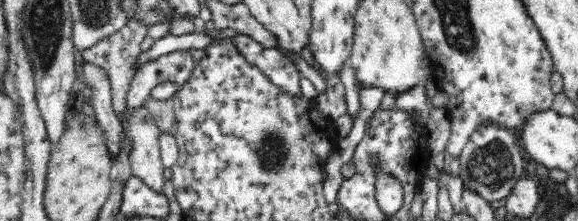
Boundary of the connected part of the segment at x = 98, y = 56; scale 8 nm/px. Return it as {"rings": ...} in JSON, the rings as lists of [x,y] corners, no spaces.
{"rings":[[[133,18],[128,21],[128,25],[123,27],[114,35],[109,35],[101,39],[94,47],[90,47],[87,50],[81,51],[81,55],[84,60],[88,60],[96,65],[100,65],[108,72],[108,76],[111,82],[111,96],[112,107],[117,117],[117,120],[121,125],[121,132],[125,137],[129,137],[130,124],[129,117],[126,114],[128,111],[128,93],[130,93],[130,87],[135,81],[136,71],[138,71],[138,59],[143,52],[142,39],[147,35],[148,27],[143,23],[137,22]]]}

